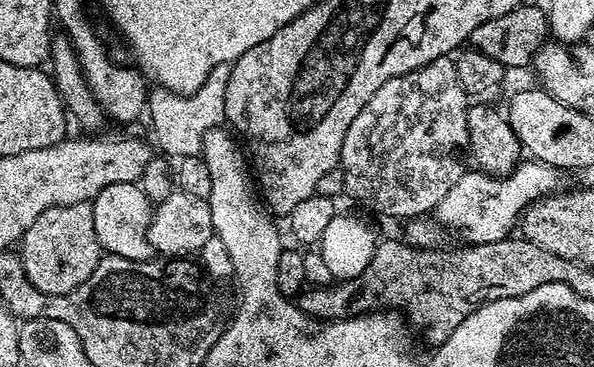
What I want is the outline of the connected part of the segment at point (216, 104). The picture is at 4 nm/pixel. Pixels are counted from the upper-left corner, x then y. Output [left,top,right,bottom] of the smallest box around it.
[146,66,228,160]

